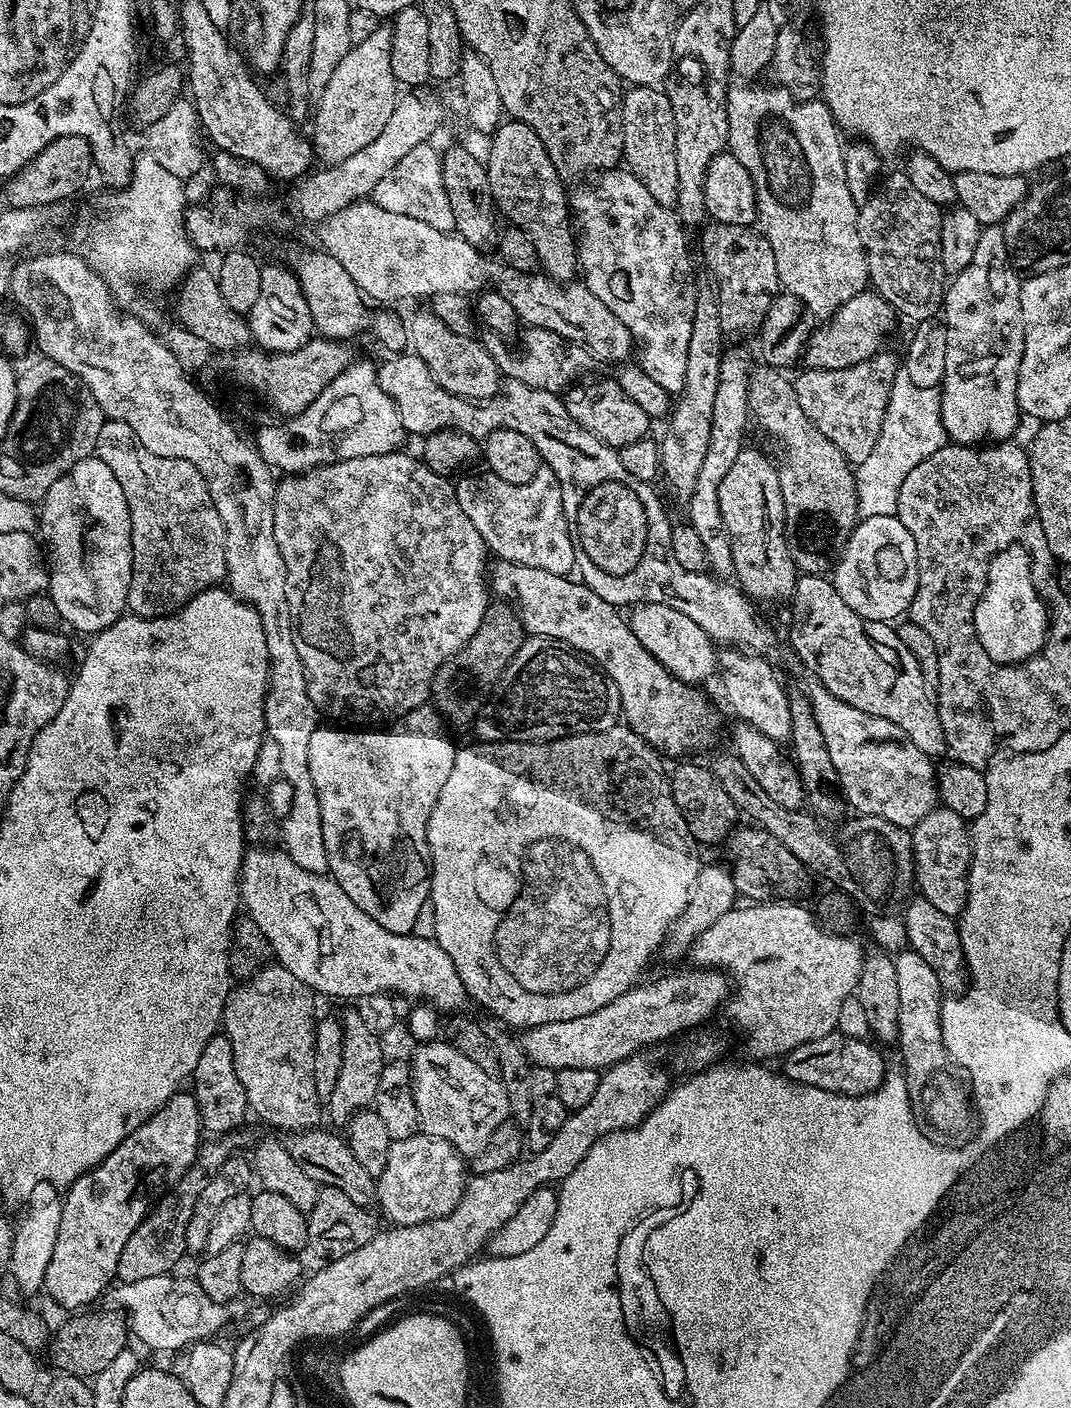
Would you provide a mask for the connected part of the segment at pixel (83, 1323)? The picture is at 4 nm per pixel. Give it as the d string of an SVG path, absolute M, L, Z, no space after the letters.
M84 1310L73 1320L68 1320L60 1329L55 1329L54 1335L51 1337L50 1343L47 1345L46 1353L52 1359L52 1364L61 1373L69 1376L78 1376L81 1378L94 1378L102 1370L106 1370L106 1366L110 1366L110 1362L114 1362L114 1358L118 1358L118 1354L122 1354L122 1350L129 1347L130 1341L130 1324L127 1319L119 1311L116 1312L92 1312L96 1310Z

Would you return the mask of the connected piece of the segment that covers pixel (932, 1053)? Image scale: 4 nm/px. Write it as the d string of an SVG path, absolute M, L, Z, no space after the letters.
M903 950L895 954L896 980L894 994L896 992L896 1024L900 1027L900 1050L898 1056L906 1059L908 1074L914 1076L918 1082L918 1076L926 1076L926 1072L946 1057L944 1043L940 1037L940 1006L942 1003L942 989L940 979L934 970L917 952Z

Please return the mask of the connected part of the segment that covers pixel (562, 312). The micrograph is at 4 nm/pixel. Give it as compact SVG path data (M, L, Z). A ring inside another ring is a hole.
M365 198L358 200L355 204L346 205L346 207L338 210L332 216L326 216L324 220L318 224L320 229L320 243L319 247L323 251L332 255L342 264L343 269L347 274L350 274L350 278L354 280L360 291L369 301L372 300L412 300L415 296L425 296L425 298L431 298L438 294L454 294L455 292L463 294L479 294L485 289L495 289L506 298L510 306L513 307L514 314L516 315L521 325L528 328L541 328L542 330L554 331L556 334L560 334L562 338L568 339L573 345L579 345L584 349L587 349L593 357L596 356L600 360L609 360L610 363L616 364L619 360L621 362L627 361L627 356L631 354L632 348L634 349L634 338L630 334L630 330L626 326L622 326L622 322L618 322L618 318L614 318L614 312L610 310L604 302L599 301L598 298L594 298L594 294L583 282L557 282L555 280L549 280L547 276L543 274L537 274L536 272L523 272L522 270L514 270L508 264L501 262L499 259L493 258L491 255L485 254L481 249L470 246L470 242L466 242L462 236L457 234L449 234L442 230L434 230L434 226L426 226L426 222L418 222L418 218L406 218L406 214L390 214L390 210L382 210L382 206L378 206L376 201L371 198Z

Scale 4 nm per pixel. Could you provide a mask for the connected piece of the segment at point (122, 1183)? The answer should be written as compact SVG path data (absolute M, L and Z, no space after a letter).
M181 1090L173 1094L145 1124L138 1126L138 1130L131 1132L103 1162L95 1164L89 1172L83 1172L73 1184L67 1185L62 1196L62 1222L58 1225L58 1239L54 1242L50 1266L46 1266L43 1287L54 1303L64 1308L76 1308L72 1310L84 1310L95 1305L92 1303L107 1290L108 1283L116 1280L118 1258L122 1258L122 1250L126 1242L130 1242L130 1234L138 1230L148 1215L154 1197L165 1186L177 1184L195 1165L192 1163L195 1160L197 1163L202 1148L200 1136L202 1121L198 1102L191 1091Z

